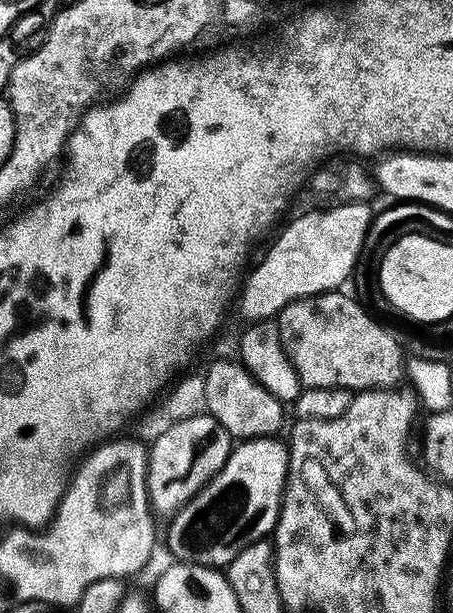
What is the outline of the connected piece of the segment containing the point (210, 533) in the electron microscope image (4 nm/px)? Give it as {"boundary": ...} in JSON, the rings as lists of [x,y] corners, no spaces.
{"boundary":[[[268,436],[237,443],[216,477],[167,521],[168,548],[176,555],[173,557],[186,564],[223,569],[239,552],[246,550],[246,546],[273,535],[287,481],[288,446],[283,439]]]}

